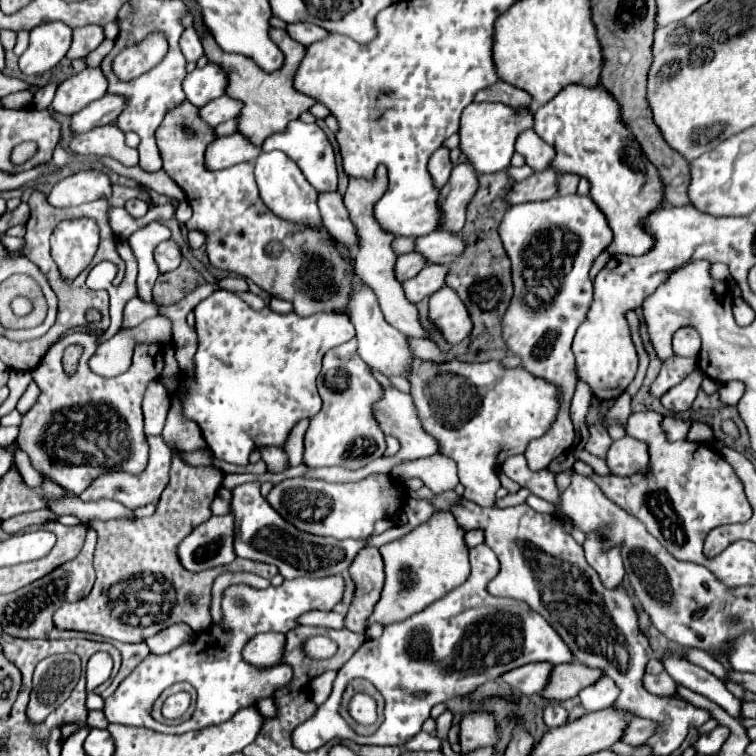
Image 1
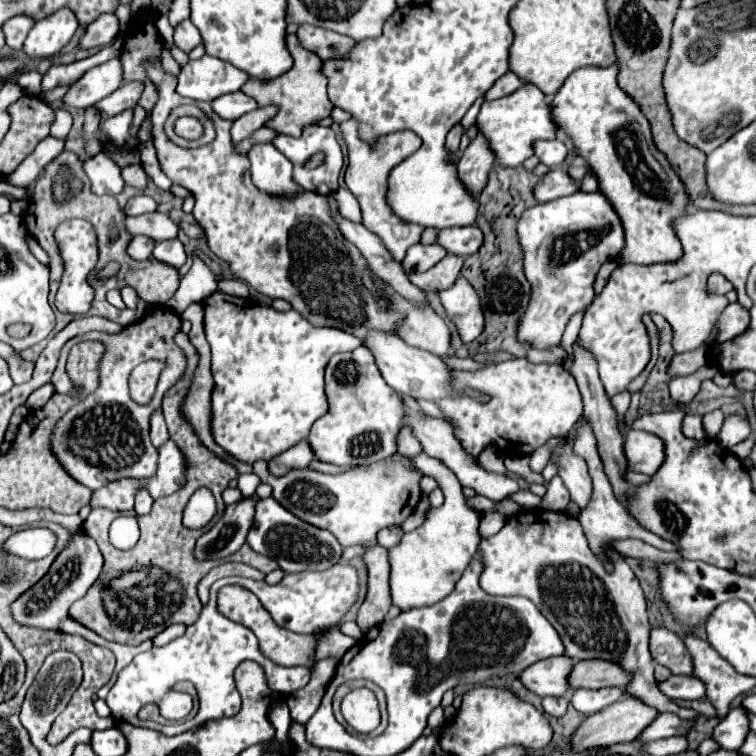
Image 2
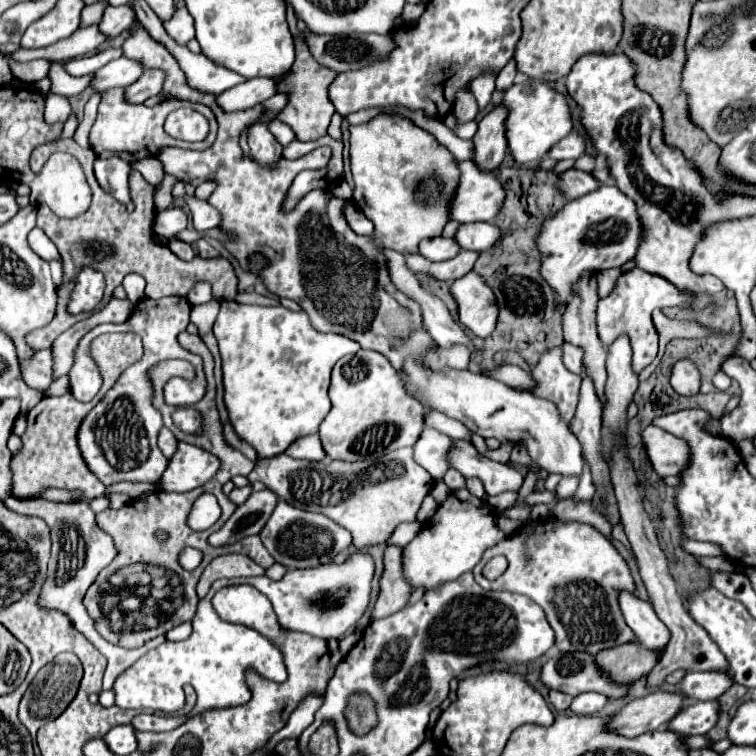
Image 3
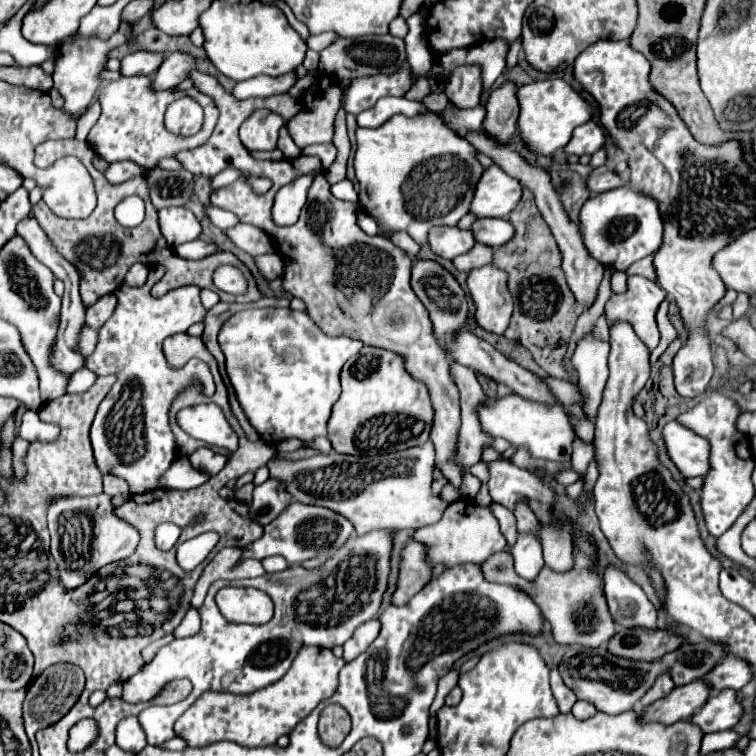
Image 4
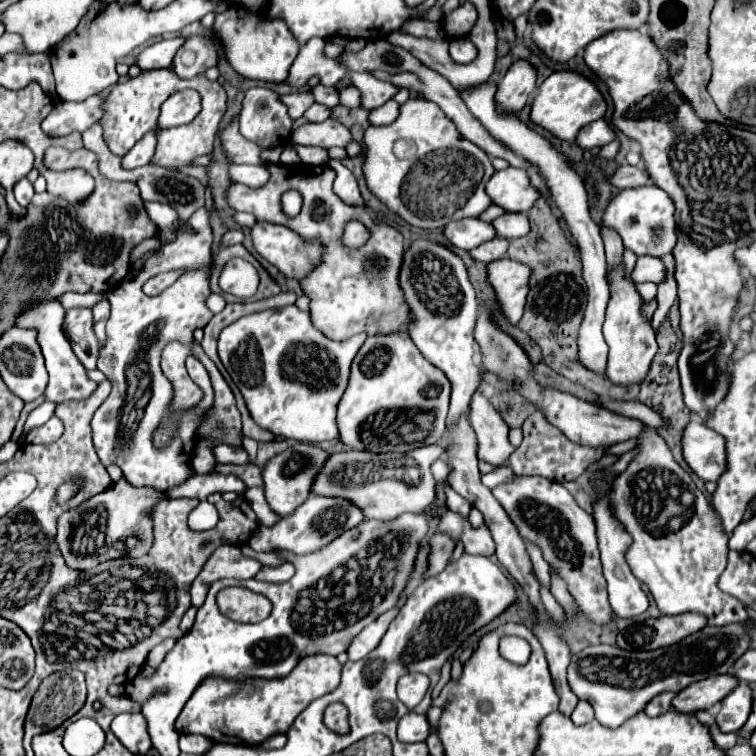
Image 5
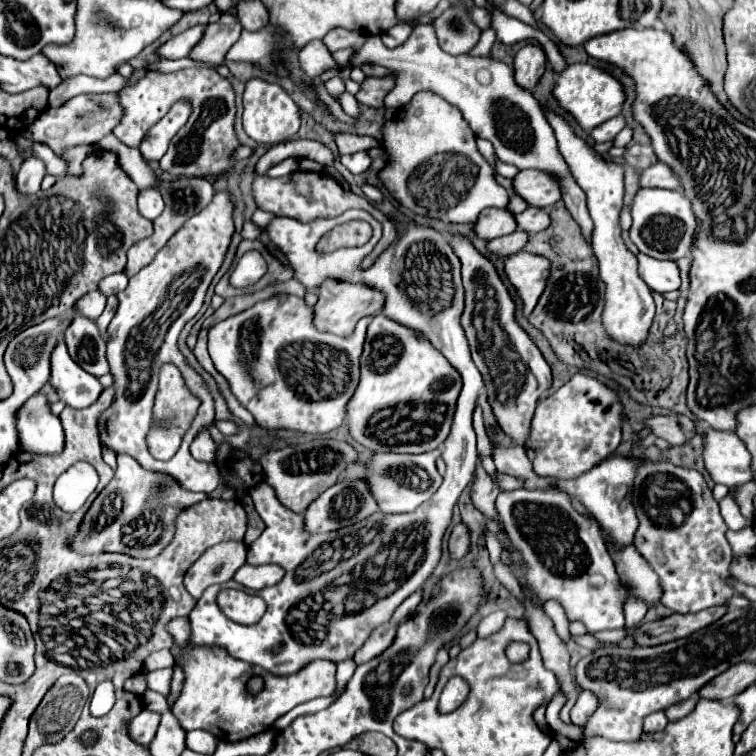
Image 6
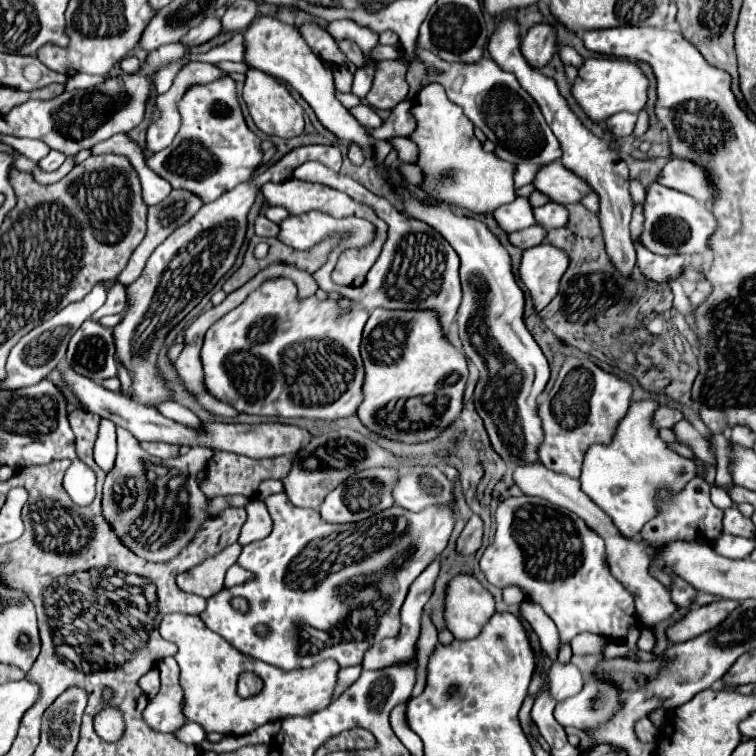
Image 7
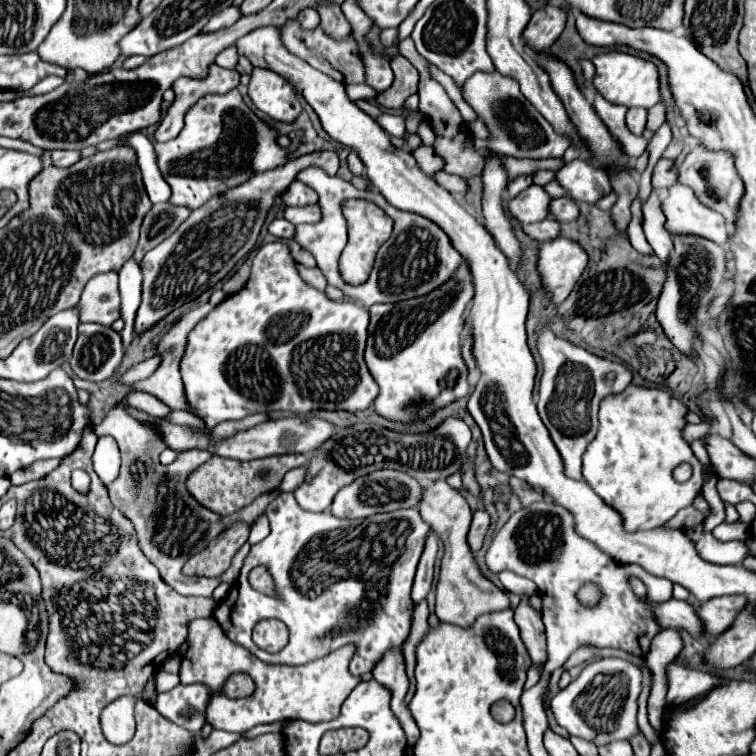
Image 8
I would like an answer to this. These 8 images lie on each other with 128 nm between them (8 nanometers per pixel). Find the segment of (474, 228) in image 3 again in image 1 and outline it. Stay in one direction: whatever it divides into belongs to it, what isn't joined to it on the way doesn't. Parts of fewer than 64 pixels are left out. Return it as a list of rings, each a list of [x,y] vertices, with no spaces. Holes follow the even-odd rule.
[[[436,230],[416,240],[416,252],[424,254],[428,264],[450,264],[464,254],[464,238],[460,238],[460,232],[452,234],[448,230]]]

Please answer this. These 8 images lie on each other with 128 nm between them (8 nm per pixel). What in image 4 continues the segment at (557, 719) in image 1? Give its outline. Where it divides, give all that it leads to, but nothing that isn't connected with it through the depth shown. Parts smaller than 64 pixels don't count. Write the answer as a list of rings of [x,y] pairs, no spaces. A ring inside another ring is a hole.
[[[556,666],[550,670],[550,686],[552,686],[552,694],[554,694],[556,702],[558,702],[560,712],[570,712],[574,702],[576,702],[576,696],[574,696],[572,690],[568,690],[568,686],[564,686]]]

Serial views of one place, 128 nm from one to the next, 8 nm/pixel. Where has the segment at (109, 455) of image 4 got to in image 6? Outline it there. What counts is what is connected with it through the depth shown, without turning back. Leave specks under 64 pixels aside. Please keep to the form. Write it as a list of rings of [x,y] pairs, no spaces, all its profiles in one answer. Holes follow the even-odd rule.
[[[216,192],[212,202],[200,210],[196,216],[192,216],[172,238],[170,242],[166,242],[166,246],[162,246],[162,250],[158,250],[158,254],[154,256],[154,260],[142,268],[136,276],[130,278],[126,290],[122,290],[118,294],[118,312],[116,316],[112,318],[110,326],[108,326],[108,364],[110,364],[110,372],[116,380],[116,398],[112,402],[112,406],[100,416],[100,422],[102,422],[102,430],[98,426],[98,432],[100,432],[100,440],[102,444],[110,446],[116,454],[120,452],[126,452],[130,456],[134,456],[144,468],[148,470],[156,470],[156,472],[166,472],[170,476],[174,476],[182,488],[186,490],[192,490],[192,492],[214,492],[220,484],[220,470],[216,464],[204,464],[204,462],[198,462],[190,456],[190,444],[194,440],[194,436],[198,434],[200,428],[204,426],[210,426],[214,422],[214,406],[212,406],[212,398],[206,390],[206,386],[202,384],[202,378],[184,364],[184,358],[182,354],[178,352],[178,346],[176,346],[176,340],[178,340],[178,334],[180,330],[184,328],[184,324],[196,316],[196,312],[202,308],[202,302],[204,302],[204,296],[206,296],[206,290],[212,282],[212,278],[216,276],[216,272],[220,270],[222,262],[224,262],[224,256],[228,252],[228,246],[232,242],[232,234],[234,234],[234,202],[230,198],[230,192]],[[164,364],[174,364],[180,372],[182,372],[182,378],[184,378],[184,384],[186,388],[190,390],[190,394],[194,394],[196,398],[202,398],[202,404],[198,406],[198,414],[194,416],[190,428],[186,430],[186,434],[182,436],[182,444],[178,448],[178,452],[168,460],[168,462],[162,462],[162,460],[156,460],[150,452],[148,452],[148,444],[146,444],[146,434],[150,432],[152,424],[154,424],[154,418],[152,418],[152,406],[154,406],[154,394],[156,394],[156,388],[158,388],[158,372]]]

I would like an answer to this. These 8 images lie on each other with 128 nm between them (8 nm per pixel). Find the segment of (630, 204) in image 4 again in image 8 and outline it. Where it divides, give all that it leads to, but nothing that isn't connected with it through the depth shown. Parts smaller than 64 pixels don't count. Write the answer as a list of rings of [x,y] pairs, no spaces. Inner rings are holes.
[[[670,186],[664,194],[662,210],[666,214],[666,228],[670,234],[694,234],[718,244],[728,242],[728,228],[724,218],[712,208],[700,204],[690,186]]]

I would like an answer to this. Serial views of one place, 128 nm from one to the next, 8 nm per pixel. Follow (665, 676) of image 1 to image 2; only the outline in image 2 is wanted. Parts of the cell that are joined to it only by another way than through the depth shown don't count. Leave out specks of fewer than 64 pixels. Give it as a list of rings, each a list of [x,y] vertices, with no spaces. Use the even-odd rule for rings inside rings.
[[[670,676],[666,682],[662,682],[658,686],[668,698],[700,700],[706,696],[704,682],[700,682],[696,676]]]

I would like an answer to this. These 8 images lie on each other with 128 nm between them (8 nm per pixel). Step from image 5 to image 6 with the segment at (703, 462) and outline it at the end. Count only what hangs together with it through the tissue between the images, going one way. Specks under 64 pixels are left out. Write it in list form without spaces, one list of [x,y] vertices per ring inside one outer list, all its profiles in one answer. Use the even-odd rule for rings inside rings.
[[[708,428],[704,434],[704,462],[716,484],[728,488],[752,482],[752,456],[734,432]]]

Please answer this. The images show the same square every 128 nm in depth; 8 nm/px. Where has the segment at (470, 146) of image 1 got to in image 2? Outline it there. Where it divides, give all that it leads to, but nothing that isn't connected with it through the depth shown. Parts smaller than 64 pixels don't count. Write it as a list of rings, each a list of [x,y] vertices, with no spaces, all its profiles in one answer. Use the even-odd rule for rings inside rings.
[[[522,84],[522,88],[518,88],[516,92],[492,100],[492,102],[484,102],[482,110],[476,118],[478,130],[488,138],[496,160],[504,166],[520,166],[524,160],[528,160],[532,156],[532,146],[538,140],[552,140],[558,134],[558,126],[552,122],[552,106],[546,100],[546,96],[542,94],[542,90],[538,86]]]

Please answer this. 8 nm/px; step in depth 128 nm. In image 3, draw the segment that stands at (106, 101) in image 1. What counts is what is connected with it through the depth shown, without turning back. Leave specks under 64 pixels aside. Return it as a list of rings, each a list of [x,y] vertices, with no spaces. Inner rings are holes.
[[[144,70],[144,74],[126,88],[126,100],[134,104],[142,104],[144,100],[162,92],[164,72],[162,70]]]

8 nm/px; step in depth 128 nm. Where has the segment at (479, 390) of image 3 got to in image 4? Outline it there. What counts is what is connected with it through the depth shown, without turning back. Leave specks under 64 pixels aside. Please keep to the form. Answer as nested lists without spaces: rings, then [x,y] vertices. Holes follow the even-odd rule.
[[[510,394],[500,400],[488,402],[488,406],[480,410],[480,420],[482,420],[482,428],[488,434],[502,436],[508,442],[512,442],[512,446],[516,446],[516,448],[526,446],[534,458],[564,462],[572,454],[574,432],[560,406],[546,408],[536,402],[528,402],[528,400],[520,398],[518,394]]]

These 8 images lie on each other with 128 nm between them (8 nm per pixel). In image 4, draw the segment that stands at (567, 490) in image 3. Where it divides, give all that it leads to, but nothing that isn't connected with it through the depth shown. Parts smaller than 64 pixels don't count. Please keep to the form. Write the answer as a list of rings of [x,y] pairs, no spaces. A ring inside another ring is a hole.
[[[576,434],[576,442],[574,442],[574,448],[572,448],[572,466],[574,466],[574,470],[584,476],[590,460],[592,460],[592,442],[584,442]]]

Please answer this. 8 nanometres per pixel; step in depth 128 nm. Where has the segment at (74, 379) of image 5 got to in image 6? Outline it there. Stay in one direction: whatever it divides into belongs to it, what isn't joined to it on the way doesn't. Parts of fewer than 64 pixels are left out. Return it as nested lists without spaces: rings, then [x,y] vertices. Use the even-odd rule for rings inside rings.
[[[60,342],[52,352],[52,386],[58,390],[60,400],[64,400],[72,408],[88,408],[92,406],[100,392],[102,384],[96,376],[84,372],[68,354],[66,344]]]

